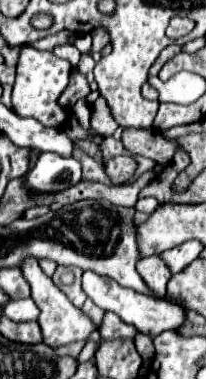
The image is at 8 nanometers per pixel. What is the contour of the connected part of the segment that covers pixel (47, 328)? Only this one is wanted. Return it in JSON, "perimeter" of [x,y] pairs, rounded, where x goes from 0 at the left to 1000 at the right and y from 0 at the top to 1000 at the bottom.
{"perimeter":[[[136,678],[107,699],[97,699],[126,741],[146,747],[155,757],[155,789],[175,794],[184,815],[194,815],[194,836],[184,836],[184,852],[194,852],[194,868],[204,868],[204,889],[214,889],[214,905],[223,910],[252,910],[262,921],[272,916],[301,916],[301,910],[330,910],[330,905],[359,905],[359,900],[417,900],[437,889],[447,873],[476,873],[476,858],[456,858],[456,847],[408,831],[388,815],[369,815],[320,773],[301,763],[282,763],[262,752],[262,741],[243,731],[214,726],[214,715],[194,710],[184,689]]]}

